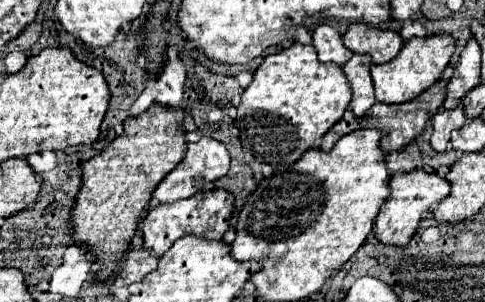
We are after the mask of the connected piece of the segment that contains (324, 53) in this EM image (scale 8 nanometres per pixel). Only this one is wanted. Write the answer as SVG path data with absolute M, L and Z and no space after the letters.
M327 24L315 28L313 46L321 62L333 62L333 64L343 66L353 56L353 52L345 48L341 34L333 26L327 26Z

